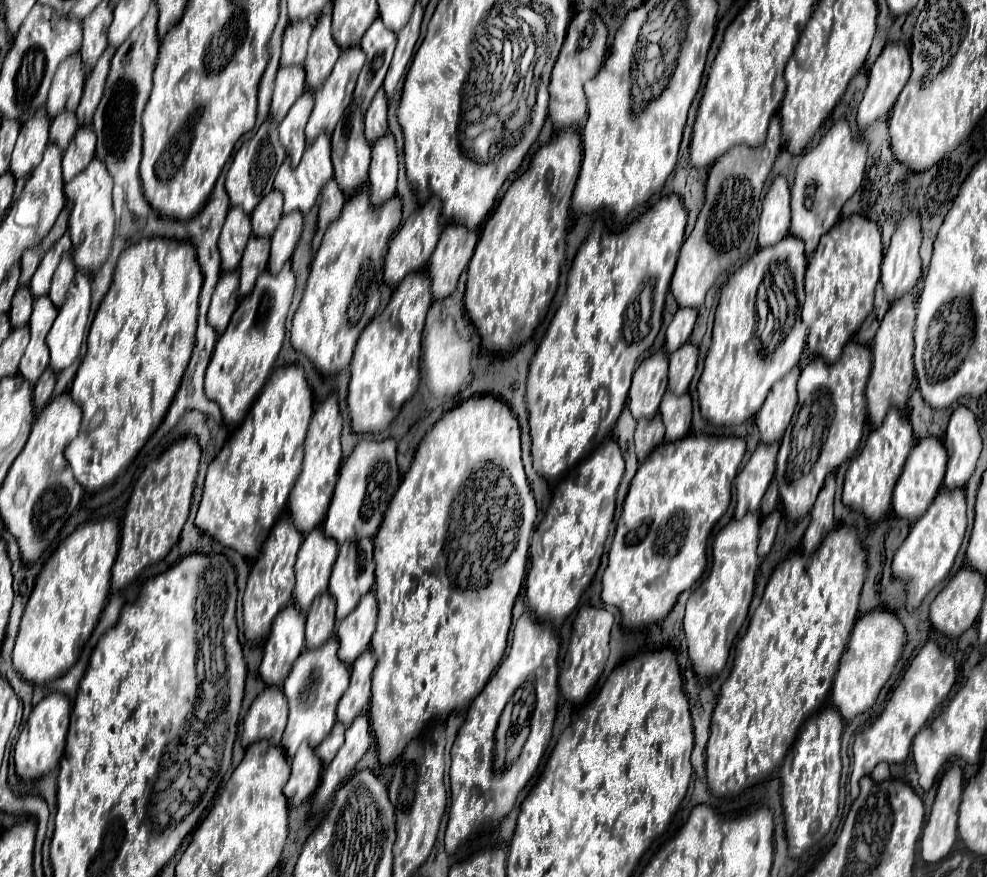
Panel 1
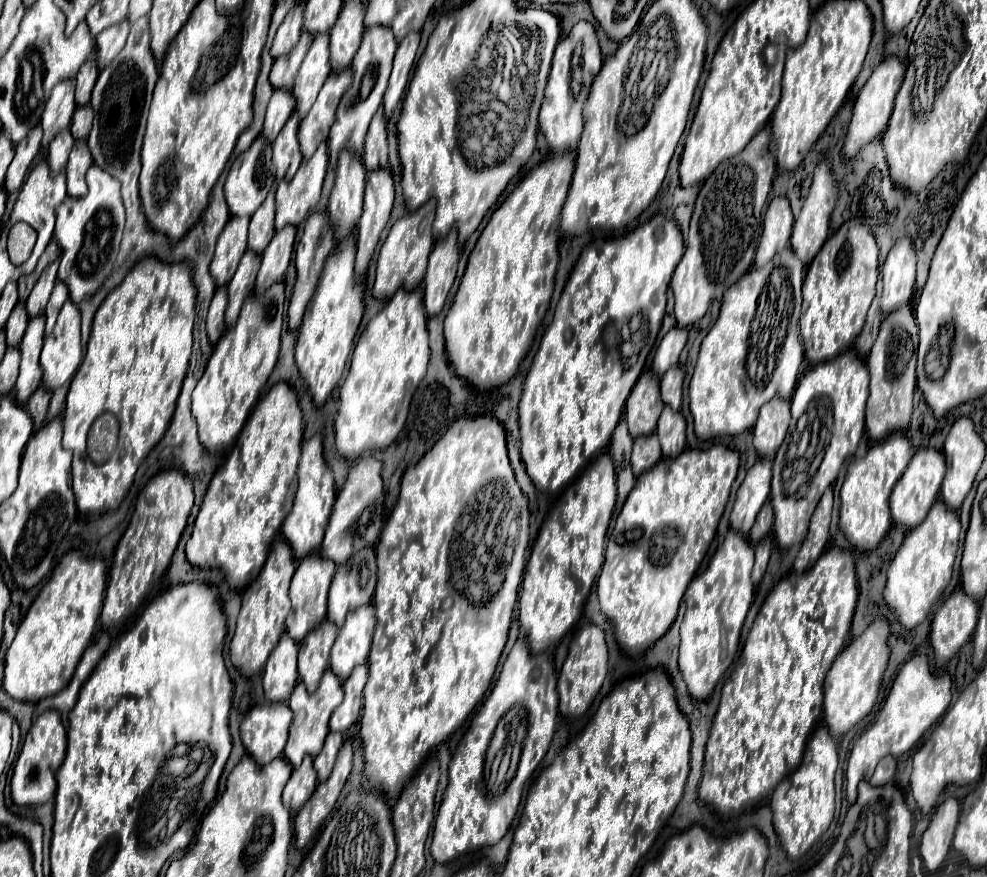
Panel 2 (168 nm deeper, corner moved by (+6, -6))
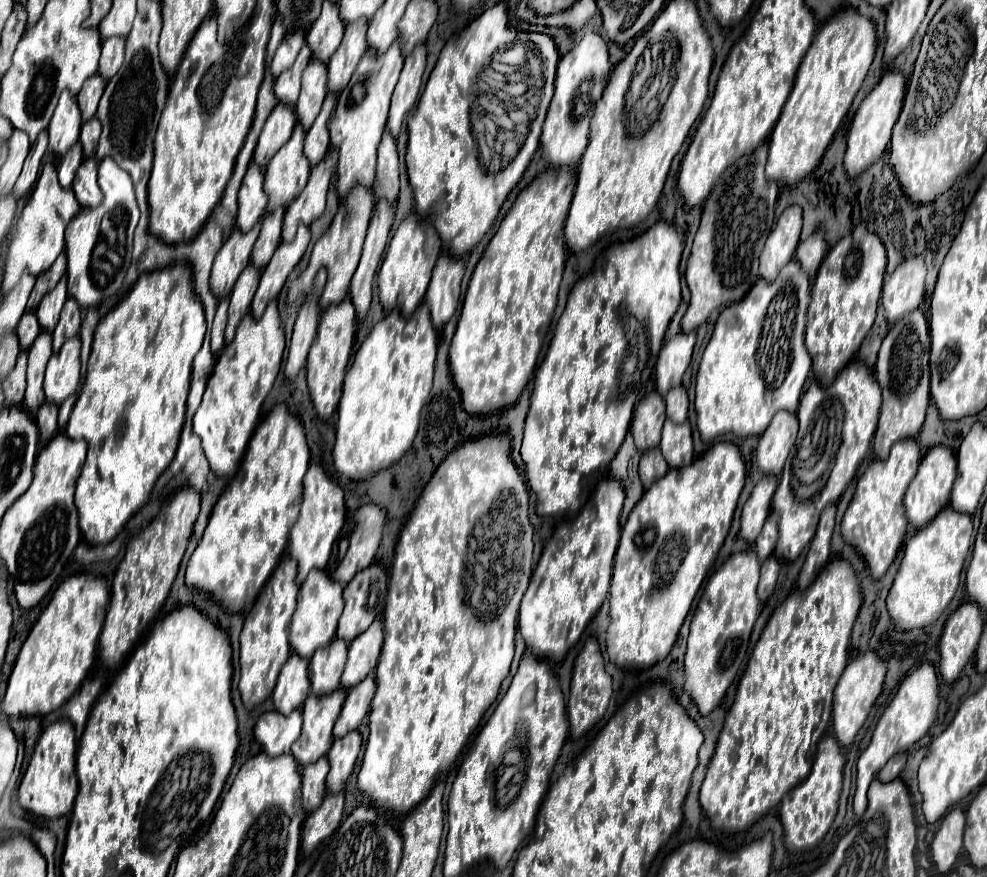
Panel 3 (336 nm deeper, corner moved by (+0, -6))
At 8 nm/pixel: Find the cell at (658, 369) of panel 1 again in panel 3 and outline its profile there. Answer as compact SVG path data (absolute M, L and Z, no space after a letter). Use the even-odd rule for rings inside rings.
M653 391L637 405L635 419L631 425L633 439L639 451L659 445L663 421L665 421L665 401L657 391Z

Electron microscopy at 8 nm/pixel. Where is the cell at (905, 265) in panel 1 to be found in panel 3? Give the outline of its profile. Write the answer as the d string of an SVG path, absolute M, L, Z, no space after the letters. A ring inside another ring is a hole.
M921 255L907 257L883 283L881 303L889 323L919 307L925 293L925 263Z

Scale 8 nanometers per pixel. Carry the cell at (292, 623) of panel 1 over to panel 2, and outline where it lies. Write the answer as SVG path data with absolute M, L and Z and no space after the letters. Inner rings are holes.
M283 635L271 657L267 659L265 671L263 671L263 689L267 701L287 701L291 695L291 689L295 689L299 675L297 675L297 643L291 641L291 637Z

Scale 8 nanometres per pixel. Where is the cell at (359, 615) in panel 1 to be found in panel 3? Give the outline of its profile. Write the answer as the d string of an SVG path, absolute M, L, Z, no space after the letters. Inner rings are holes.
M375 617L371 627L359 637L355 637L349 645L345 671L341 675L341 687L349 689L357 685L361 677L367 677L377 667L381 645L383 645L383 621Z

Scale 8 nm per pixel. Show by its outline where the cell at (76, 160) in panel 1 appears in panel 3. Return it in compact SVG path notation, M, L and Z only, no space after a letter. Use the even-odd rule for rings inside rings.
M85 157L81 167L77 169L77 177L73 181L73 191L81 207L97 207L101 203L101 189L97 185L97 159Z

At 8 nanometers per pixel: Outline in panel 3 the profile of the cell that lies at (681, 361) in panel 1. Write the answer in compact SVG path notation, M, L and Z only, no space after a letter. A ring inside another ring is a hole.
M673 387L669 389L669 393L665 395L665 403L667 403L667 417L675 423L681 423L687 419L687 409L689 409L689 399L687 399L687 391L685 387Z

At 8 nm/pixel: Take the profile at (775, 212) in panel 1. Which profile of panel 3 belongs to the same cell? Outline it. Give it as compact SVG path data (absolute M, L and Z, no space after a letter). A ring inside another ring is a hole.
M789 205L779 217L761 253L759 275L765 281L773 281L779 269L793 259L793 253L799 243L799 235L801 235L801 207Z

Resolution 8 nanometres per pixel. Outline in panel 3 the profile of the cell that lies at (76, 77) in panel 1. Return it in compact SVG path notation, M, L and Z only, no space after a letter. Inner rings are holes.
M69 91L61 93L53 119L49 123L49 151L65 155L71 145L79 141L81 113L77 109L77 99Z

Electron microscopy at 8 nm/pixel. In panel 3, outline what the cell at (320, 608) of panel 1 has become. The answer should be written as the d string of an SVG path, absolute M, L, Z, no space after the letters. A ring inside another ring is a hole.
M335 637L327 647L321 647L313 653L309 661L309 679L311 691L317 695L331 693L339 687L339 679L345 667L347 643Z

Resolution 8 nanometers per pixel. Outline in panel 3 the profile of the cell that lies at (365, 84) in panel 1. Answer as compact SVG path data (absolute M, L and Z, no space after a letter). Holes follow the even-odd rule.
M395 39L393 45L383 55L379 55L375 49L367 49L359 61L349 85L339 95L333 121L329 123L331 145L339 153L339 165L337 165L339 197L345 197L349 193L349 189L357 183L367 185L367 187L373 185L377 145L381 141L381 133L387 123L389 101L391 101L391 93L395 89L395 83L399 79L401 67L403 67L403 55L399 49L399 39Z

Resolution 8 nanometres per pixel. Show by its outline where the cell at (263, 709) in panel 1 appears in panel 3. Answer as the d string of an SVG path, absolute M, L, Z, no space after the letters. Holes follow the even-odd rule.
M279 711L263 713L255 723L253 735L269 757L289 753L291 745L301 735L301 711L293 711L289 715Z

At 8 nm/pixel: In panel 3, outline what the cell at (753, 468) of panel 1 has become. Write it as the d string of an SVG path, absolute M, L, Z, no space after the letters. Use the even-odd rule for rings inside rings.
M763 477L753 487L747 503L743 505L743 511L741 511L741 531L739 531L739 535L749 545L753 545L755 539L757 539L757 535L761 533L761 527L765 523L765 517L769 515L771 499L773 499L773 493L775 493L777 485L779 485L777 477Z

